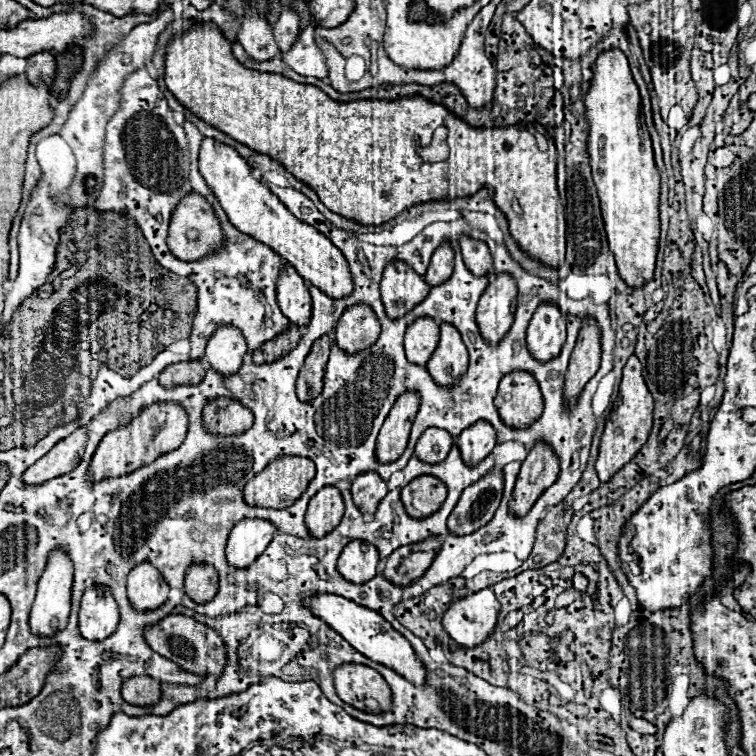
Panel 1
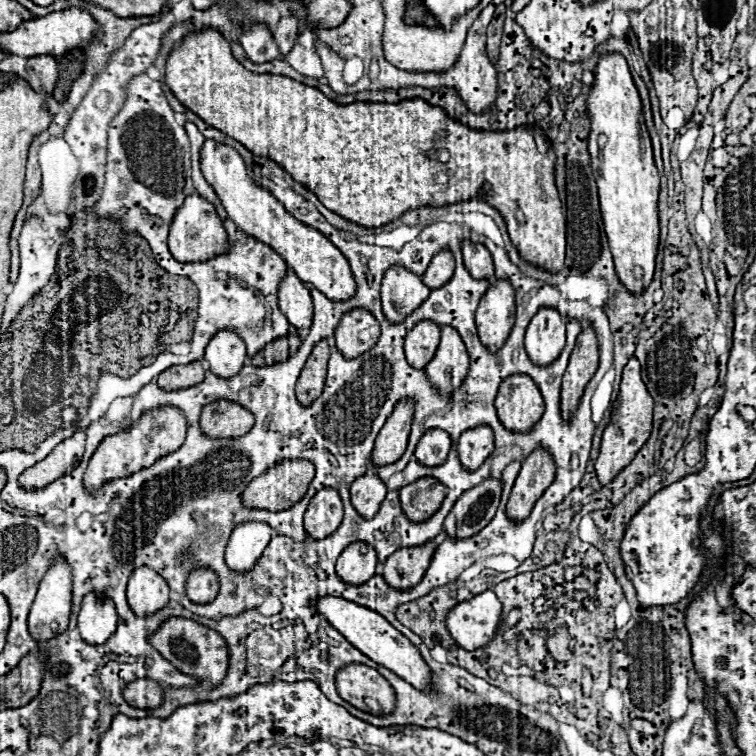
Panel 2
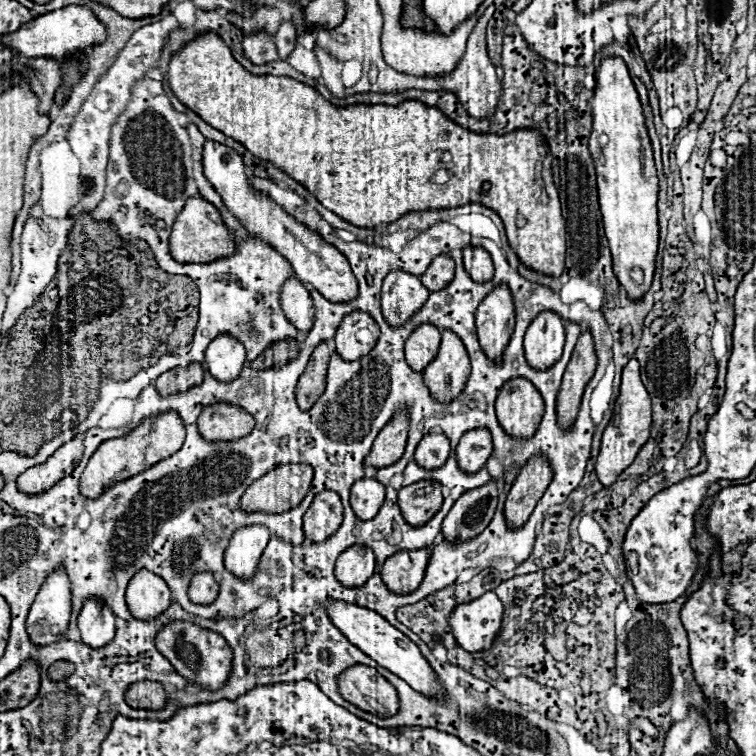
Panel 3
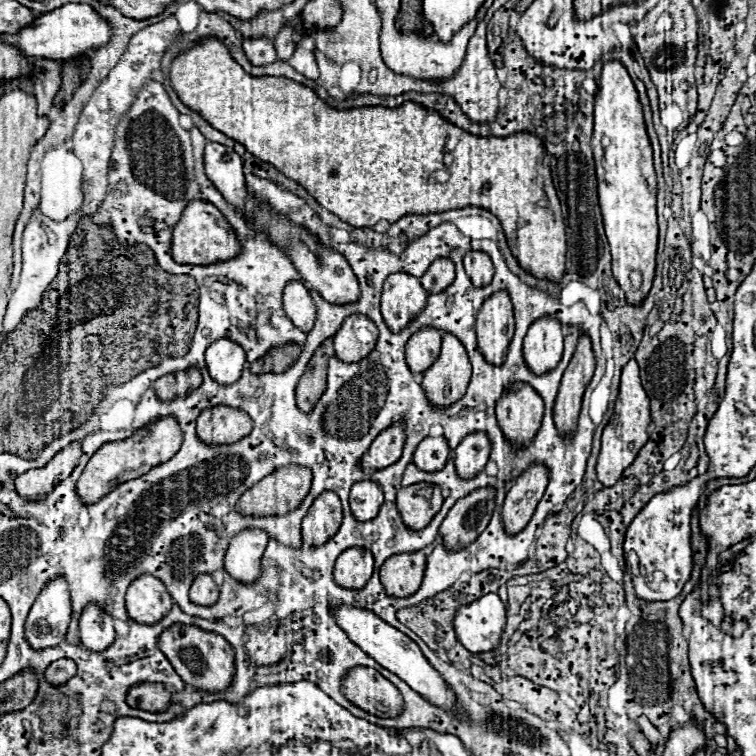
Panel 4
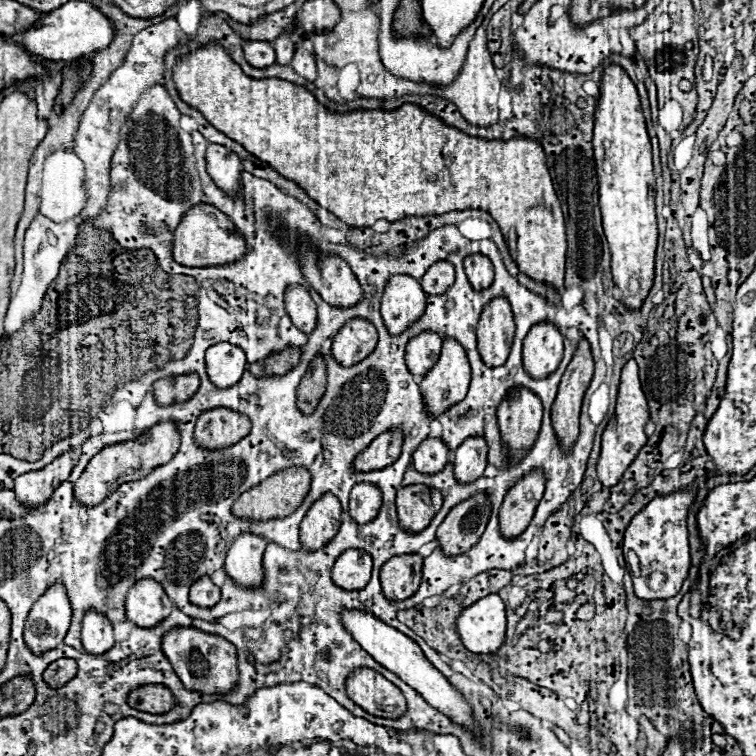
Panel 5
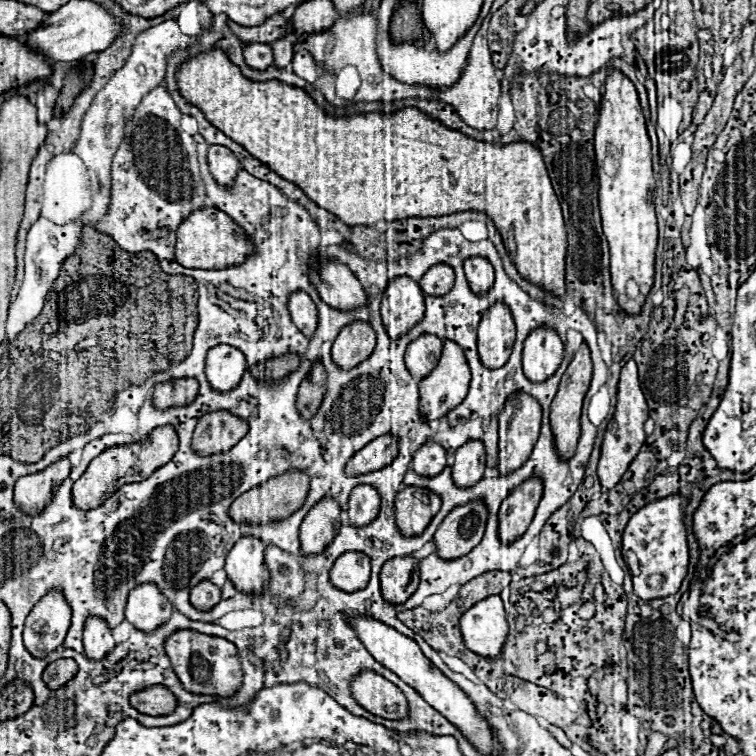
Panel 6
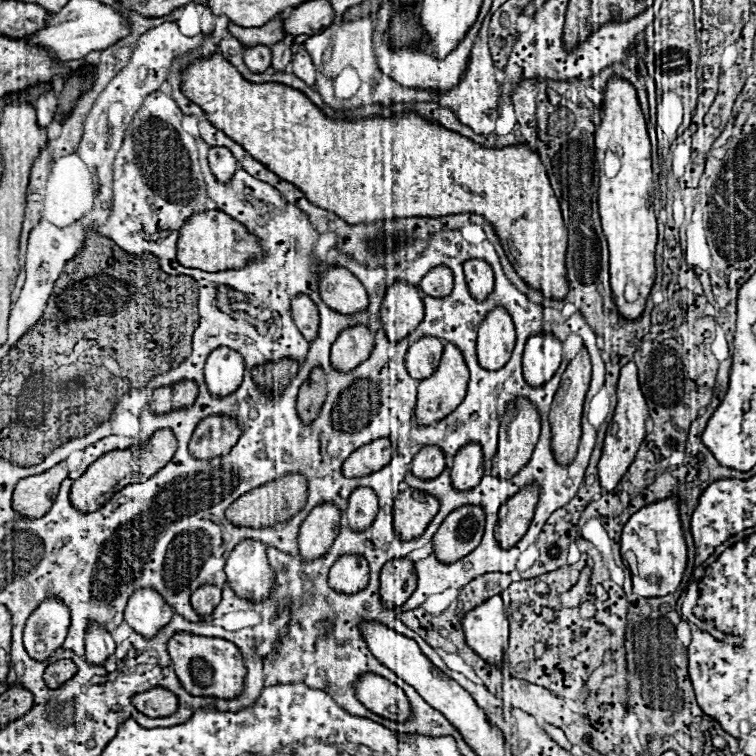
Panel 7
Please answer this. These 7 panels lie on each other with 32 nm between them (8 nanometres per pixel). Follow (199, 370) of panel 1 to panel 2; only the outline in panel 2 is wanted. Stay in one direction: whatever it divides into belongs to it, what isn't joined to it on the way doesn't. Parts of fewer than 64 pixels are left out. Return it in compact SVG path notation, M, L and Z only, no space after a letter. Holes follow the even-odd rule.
M190 362L190 364L178 364L178 366L170 366L166 368L160 376L158 376L158 384L160 388L188 388L188 384L200 384L200 380L204 380L204 368L200 362Z

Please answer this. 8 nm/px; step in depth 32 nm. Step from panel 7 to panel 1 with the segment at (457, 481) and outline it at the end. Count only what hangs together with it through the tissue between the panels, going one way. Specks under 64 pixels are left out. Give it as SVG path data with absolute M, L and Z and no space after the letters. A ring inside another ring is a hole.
M486 420L474 422L472 426L464 428L462 434L458 436L458 448L466 464L478 464L492 452L494 446L496 446L496 430Z

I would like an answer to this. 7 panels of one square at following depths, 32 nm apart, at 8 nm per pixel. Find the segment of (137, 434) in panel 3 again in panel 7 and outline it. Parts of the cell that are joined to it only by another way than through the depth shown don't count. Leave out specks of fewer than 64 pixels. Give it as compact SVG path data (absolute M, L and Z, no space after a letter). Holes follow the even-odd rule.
M164 428L164 430L156 430L140 446L130 446L126 450L112 450L112 452L102 454L72 484L72 490L70 490L72 506L80 512L94 512L96 508L104 506L106 500L110 500L116 492L120 492L120 488L124 488L128 484L134 484L134 482L140 482L140 480L148 480L148 476L154 476L164 464L168 464L172 460L176 448L178 448L178 442L176 442L174 432Z

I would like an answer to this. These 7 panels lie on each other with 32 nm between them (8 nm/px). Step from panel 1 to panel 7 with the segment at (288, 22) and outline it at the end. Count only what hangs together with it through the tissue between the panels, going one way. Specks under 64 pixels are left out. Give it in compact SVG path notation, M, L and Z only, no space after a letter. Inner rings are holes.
M280 40L272 46L272 66L276 70L284 70L292 62L292 50L290 48L292 48L292 44L284 42L284 40Z

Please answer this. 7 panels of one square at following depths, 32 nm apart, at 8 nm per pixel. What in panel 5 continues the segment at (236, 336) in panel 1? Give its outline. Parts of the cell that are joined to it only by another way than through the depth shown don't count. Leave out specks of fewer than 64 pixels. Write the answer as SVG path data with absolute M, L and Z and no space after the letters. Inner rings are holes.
M218 342L206 350L206 372L218 388L230 388L232 384L236 384L244 368L244 350L230 342Z

